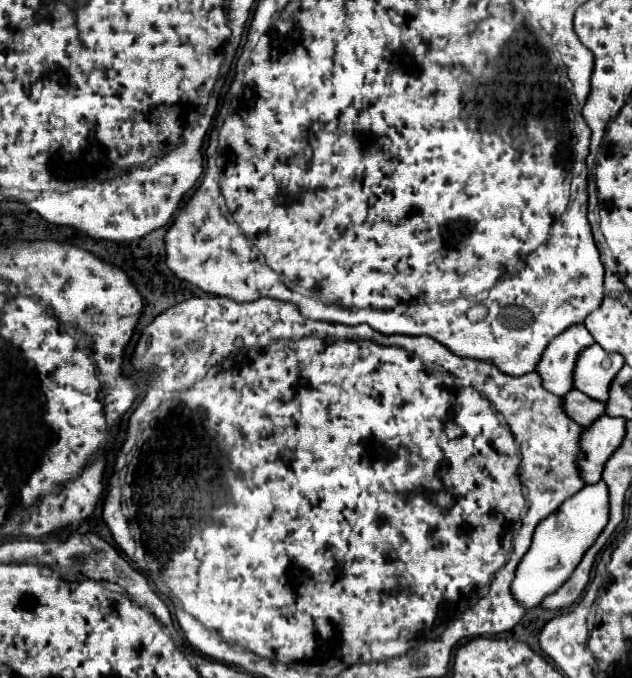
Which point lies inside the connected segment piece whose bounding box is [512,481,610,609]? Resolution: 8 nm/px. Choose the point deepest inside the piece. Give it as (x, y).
(559, 542)

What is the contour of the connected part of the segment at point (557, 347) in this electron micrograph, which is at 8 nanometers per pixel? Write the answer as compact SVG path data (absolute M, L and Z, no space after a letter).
M574 325L566 329L540 359L540 369L536 369L544 381L544 387L558 397L564 397L574 389L574 367L580 351L594 343L590 331L584 325Z

